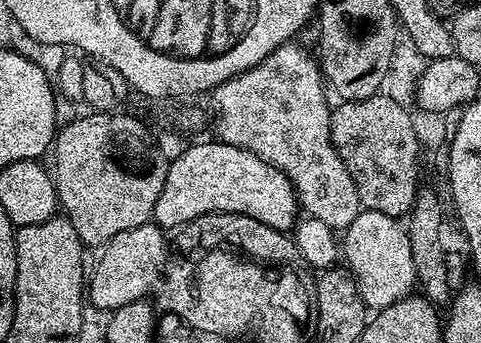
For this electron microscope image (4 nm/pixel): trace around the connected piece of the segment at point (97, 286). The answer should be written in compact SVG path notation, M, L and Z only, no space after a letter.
M150 221L135 229L127 229L127 233L119 233L111 242L104 244L95 269L87 279L88 302L92 306L112 312L118 307L131 305L135 301L149 297L149 289L154 286L158 275L152 268L153 253L146 252L150 250L148 247L152 243L160 241L160 234L162 235L162 232L157 224Z

